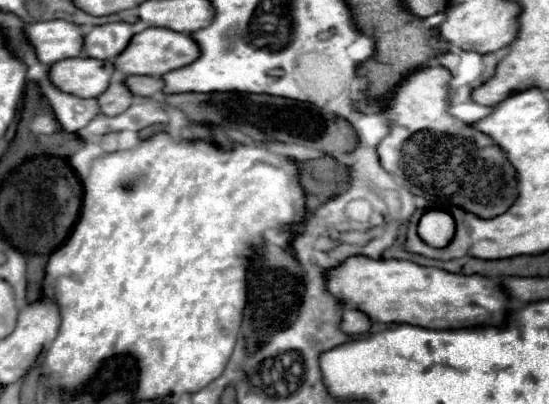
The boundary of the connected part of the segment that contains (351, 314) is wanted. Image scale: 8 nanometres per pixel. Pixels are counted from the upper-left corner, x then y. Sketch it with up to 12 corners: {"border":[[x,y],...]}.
{"border":[[343,309],[341,331],[365,333],[371,321],[357,309]]}

